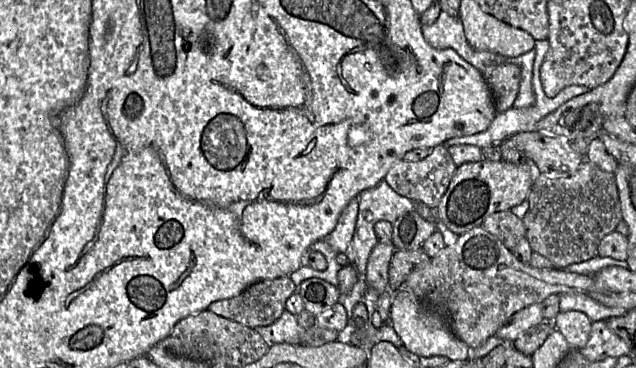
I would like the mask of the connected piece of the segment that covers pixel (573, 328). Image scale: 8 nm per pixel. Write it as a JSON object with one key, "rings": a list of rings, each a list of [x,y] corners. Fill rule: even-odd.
{"rings":[[[581,311],[559,312],[552,320],[555,329],[559,330],[571,350],[580,350],[588,342],[592,321]]]}

